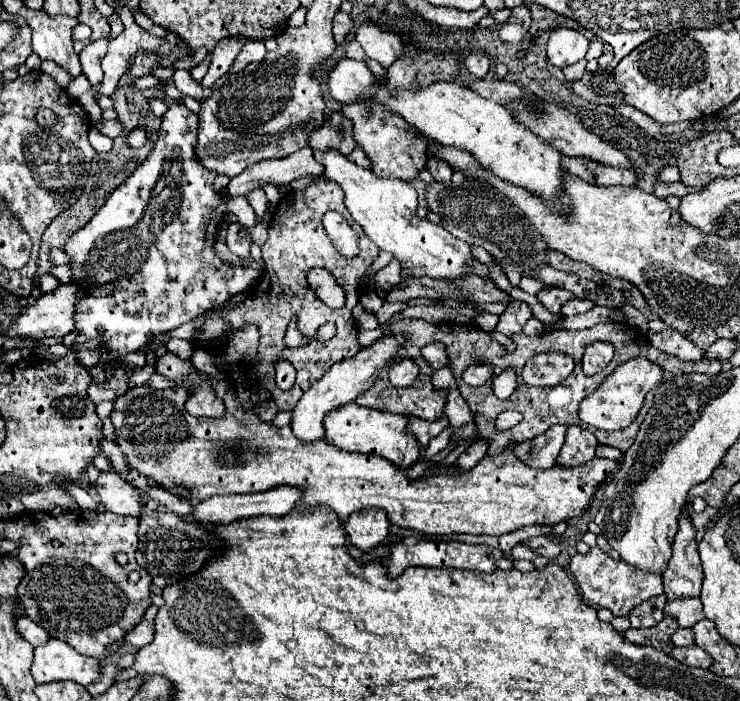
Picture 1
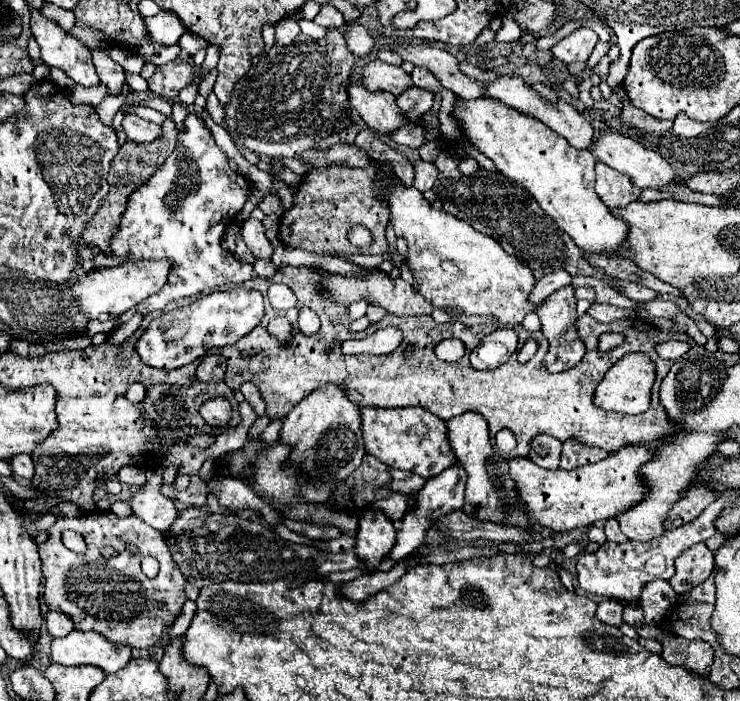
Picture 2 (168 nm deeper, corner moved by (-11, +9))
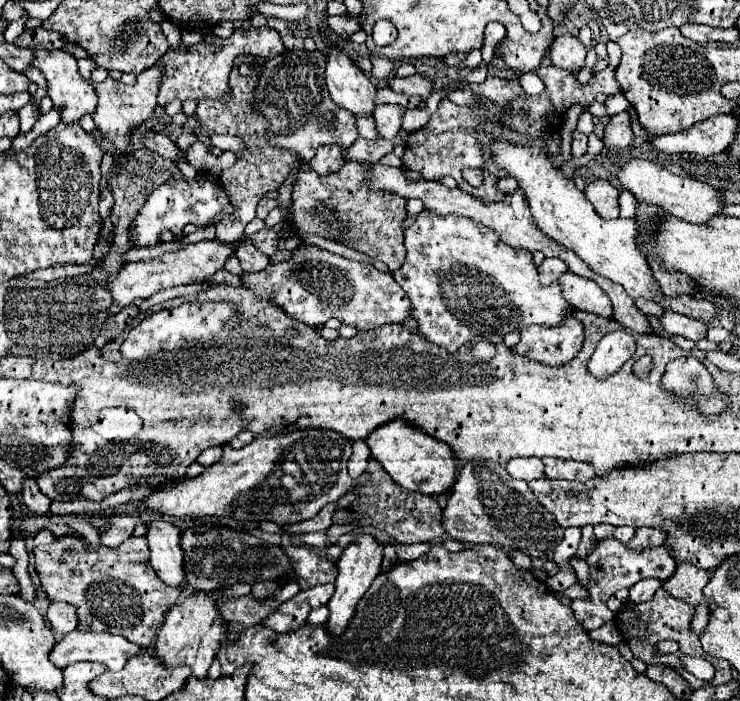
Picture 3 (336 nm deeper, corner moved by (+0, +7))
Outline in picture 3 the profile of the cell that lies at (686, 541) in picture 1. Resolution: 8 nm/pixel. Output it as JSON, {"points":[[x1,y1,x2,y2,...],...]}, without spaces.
{"points":[[684,561,676,567,674,575,664,581,662,587,668,593,672,593,674,597,688,601,690,605,698,605,698,603,706,603,704,597,702,597,702,589,708,581,710,581,708,571,698,569,690,561]]}

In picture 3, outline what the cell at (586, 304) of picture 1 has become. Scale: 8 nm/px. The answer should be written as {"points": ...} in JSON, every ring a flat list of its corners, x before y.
{"points":[[568,271,558,279,558,283,562,287,564,299,572,307,596,313,600,317,612,317,613,309,608,297,602,293,602,289,594,281,576,277,574,273]]}

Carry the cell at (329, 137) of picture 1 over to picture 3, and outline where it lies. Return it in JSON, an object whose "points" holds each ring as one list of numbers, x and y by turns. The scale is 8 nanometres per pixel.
{"points":[[336,143,318,147,316,155,310,161,310,167,316,173,334,173,340,169,340,165,344,165,344,159,340,155,340,145,336,145]]}

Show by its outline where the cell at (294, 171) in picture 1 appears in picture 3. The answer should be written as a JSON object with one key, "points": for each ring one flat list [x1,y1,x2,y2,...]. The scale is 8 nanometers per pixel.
{"points":[[400,129,398,135,394,139,376,139,376,141,368,141,358,137,354,141,354,145,350,145,344,153,344,157,348,161,356,161,356,163,378,163,380,157,384,157,386,153,390,153,396,145,404,145,408,137,408,131]]}

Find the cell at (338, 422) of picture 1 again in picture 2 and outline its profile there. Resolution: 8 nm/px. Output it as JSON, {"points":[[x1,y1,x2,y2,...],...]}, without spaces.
{"points":[[365,407,361,411,361,427,365,451,389,467,411,471,423,479,433,479,435,475,457,463,455,453,451,451,451,443,447,439,447,425,443,423,443,419,431,415,421,407,407,407,395,411]]}

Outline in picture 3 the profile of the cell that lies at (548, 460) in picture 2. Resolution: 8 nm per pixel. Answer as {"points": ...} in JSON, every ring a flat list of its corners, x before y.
{"points":[[526,457,526,459,514,459,506,465,508,473,516,479,524,479,524,481,532,481,544,475,544,463,542,459,536,457]]}

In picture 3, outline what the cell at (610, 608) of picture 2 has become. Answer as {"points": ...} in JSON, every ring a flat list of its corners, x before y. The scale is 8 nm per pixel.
{"points":[[614,621,604,623,604,627,600,627,600,629,592,629,590,637,594,641,602,641,602,643,608,643,608,645,618,645,622,641,622,633,618,631]]}

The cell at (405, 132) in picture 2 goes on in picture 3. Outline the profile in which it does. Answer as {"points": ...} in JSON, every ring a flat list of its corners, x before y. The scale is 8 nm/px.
{"points":[[356,117,356,123,358,123,360,137,366,137,366,139,378,139,380,137,380,133,376,131,374,117]]}

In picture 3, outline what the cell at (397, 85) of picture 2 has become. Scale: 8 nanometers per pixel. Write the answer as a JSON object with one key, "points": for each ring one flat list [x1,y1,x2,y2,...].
{"points":[[390,75,388,77,388,87,396,93,404,93,404,95,416,95,422,99,428,99,430,91,432,91,432,81,422,77,422,75,412,75,412,77,398,77,398,75]]}

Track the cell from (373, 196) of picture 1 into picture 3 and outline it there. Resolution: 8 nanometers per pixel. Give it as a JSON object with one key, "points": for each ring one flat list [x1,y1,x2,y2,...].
{"points":[[422,211,412,227,404,233,406,245,406,261,404,265,392,273,396,283,406,291,412,301,412,317,418,321,418,331,436,345,454,353,460,345,470,343,486,333,506,335,514,329,522,329,526,325,558,325,572,307,564,301,560,285,538,285,538,271,532,261,532,253,526,249,510,249,506,243,492,233,492,229,482,229,474,221,466,217,438,217,436,213]]}

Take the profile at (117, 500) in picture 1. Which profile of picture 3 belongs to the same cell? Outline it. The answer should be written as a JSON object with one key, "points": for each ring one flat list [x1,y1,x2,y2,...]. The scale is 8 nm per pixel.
{"points":[[156,515,146,523,148,547,152,551,150,565,166,585,180,587,184,581,182,553,180,553,180,529]]}

